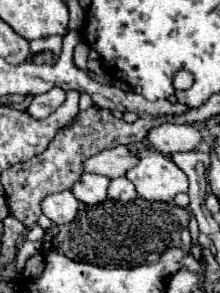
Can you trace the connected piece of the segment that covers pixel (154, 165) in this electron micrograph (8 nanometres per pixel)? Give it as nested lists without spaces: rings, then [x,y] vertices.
[[[141,149],[137,155],[139,163],[127,173],[127,177],[135,185],[139,197],[171,203],[177,193],[187,193],[189,179],[171,157],[161,155],[155,149]]]

